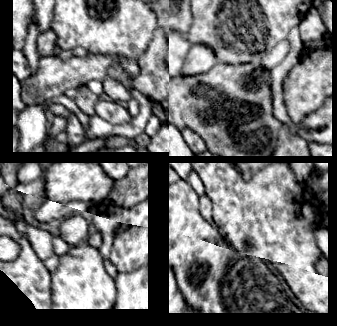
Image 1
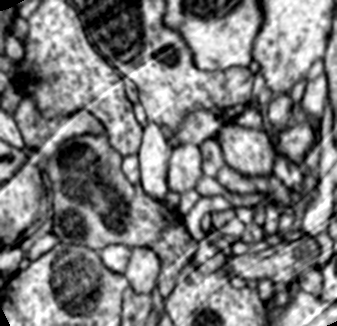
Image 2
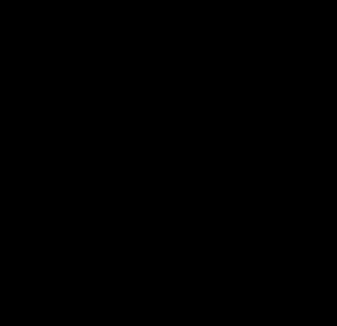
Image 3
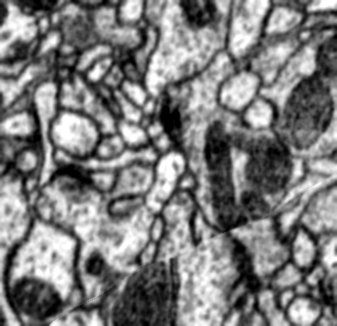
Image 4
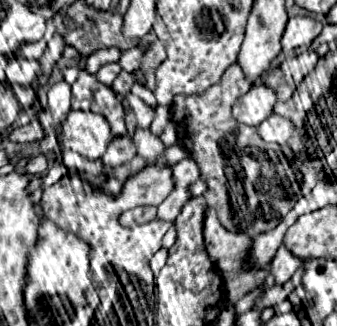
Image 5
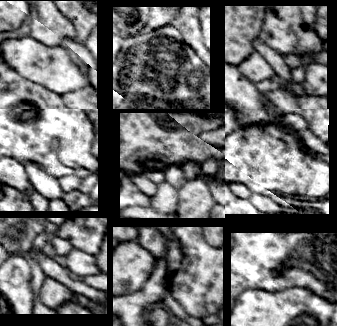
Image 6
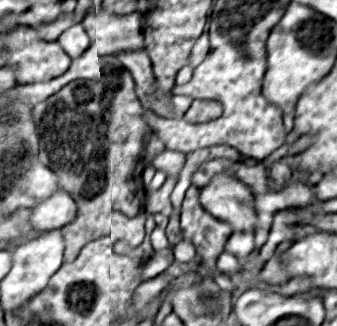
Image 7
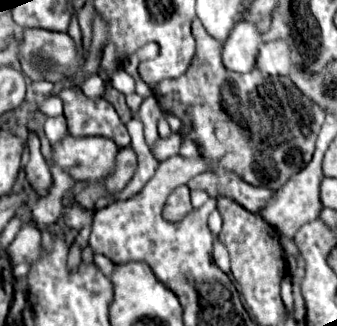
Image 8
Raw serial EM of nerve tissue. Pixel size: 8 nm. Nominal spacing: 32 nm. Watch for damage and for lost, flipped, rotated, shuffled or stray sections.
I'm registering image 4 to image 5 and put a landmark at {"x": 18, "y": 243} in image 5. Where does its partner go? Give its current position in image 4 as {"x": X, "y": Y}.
{"x": 10, "y": 241}

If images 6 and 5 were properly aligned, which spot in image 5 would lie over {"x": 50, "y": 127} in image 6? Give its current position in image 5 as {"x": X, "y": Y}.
{"x": 193, "y": 53}

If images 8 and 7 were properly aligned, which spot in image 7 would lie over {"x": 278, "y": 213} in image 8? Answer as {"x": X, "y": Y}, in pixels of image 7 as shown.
{"x": 130, "y": 39}

